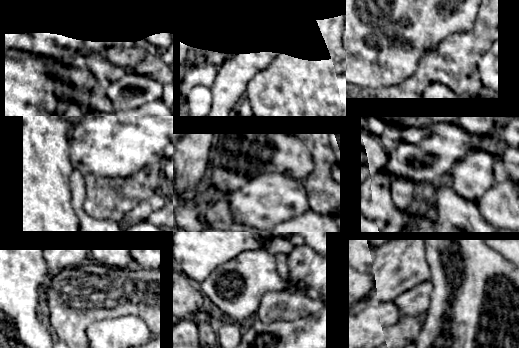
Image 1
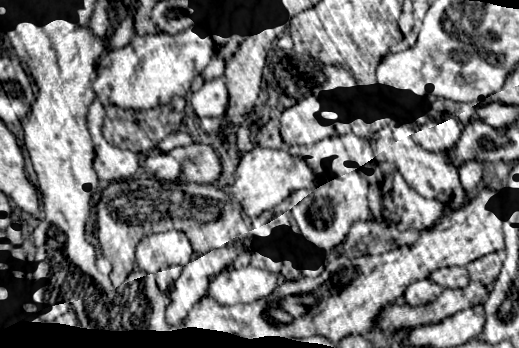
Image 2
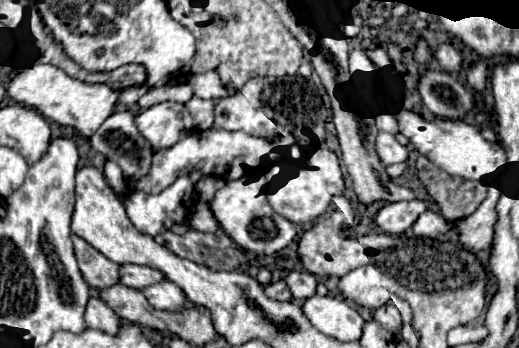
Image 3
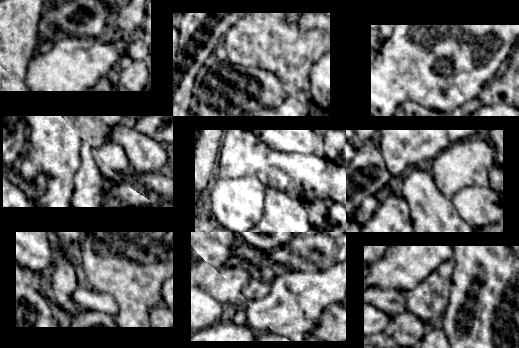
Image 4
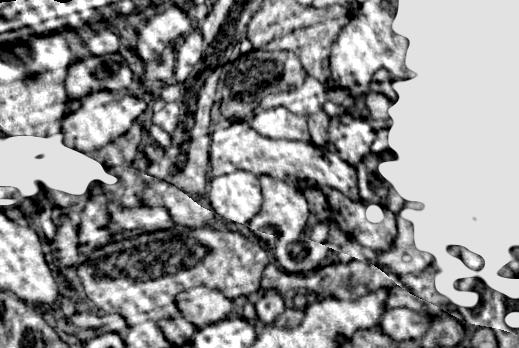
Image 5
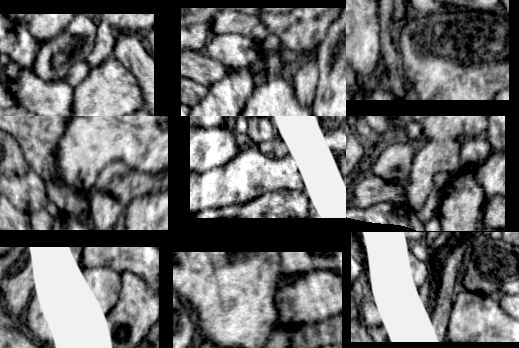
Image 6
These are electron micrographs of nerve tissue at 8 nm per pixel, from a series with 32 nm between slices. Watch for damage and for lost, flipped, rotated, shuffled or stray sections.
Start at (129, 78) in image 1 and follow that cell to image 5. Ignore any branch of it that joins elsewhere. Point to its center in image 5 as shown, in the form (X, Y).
(108, 73)

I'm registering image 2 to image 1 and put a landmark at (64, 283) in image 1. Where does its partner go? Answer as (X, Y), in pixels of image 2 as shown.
(116, 197)

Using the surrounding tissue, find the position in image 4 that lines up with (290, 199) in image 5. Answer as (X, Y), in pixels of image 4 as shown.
(290, 211)

